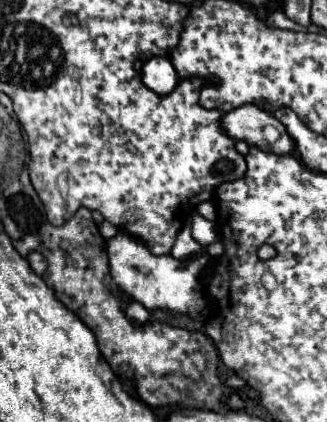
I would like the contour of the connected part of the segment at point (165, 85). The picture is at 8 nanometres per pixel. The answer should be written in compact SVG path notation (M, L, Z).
M151 57L145 63L141 77L143 77L143 83L159 95L171 93L179 81L175 67L171 65L171 61L167 57Z

